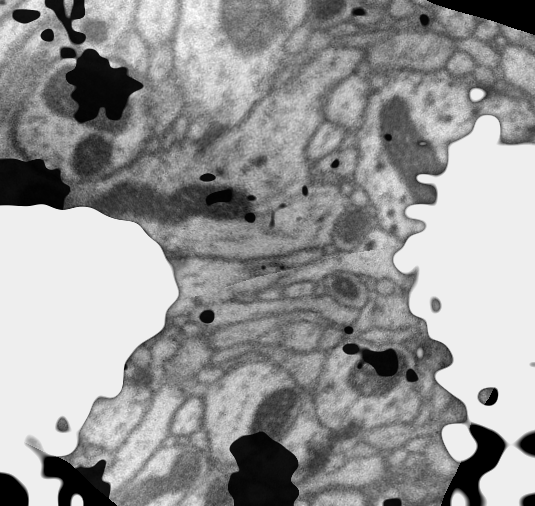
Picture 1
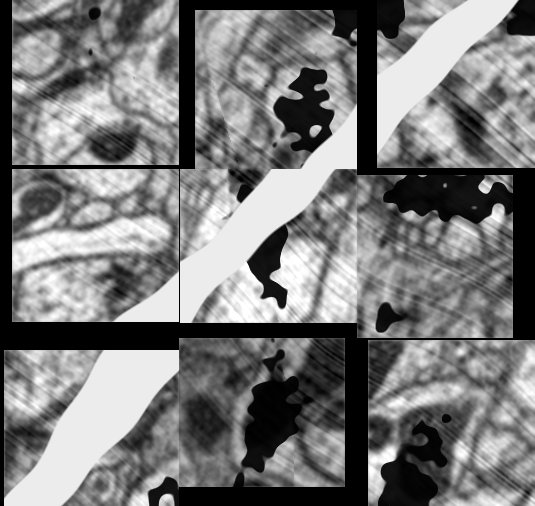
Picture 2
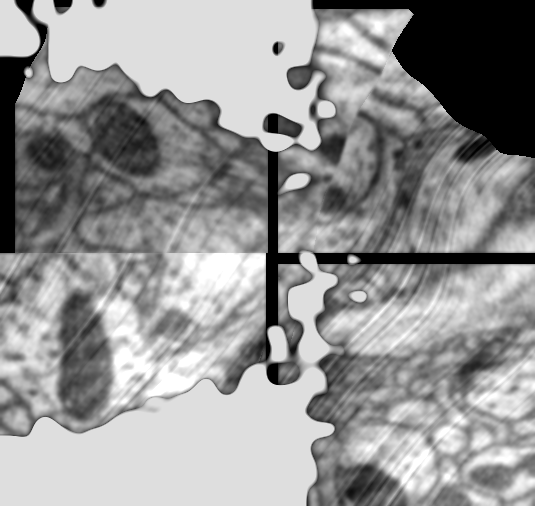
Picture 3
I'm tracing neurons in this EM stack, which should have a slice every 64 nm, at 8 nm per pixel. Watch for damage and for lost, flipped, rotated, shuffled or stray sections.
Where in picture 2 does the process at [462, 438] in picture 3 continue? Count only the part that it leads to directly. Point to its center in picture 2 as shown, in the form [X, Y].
[91, 213]

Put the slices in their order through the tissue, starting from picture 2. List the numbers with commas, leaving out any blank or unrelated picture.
2, 1, 3

